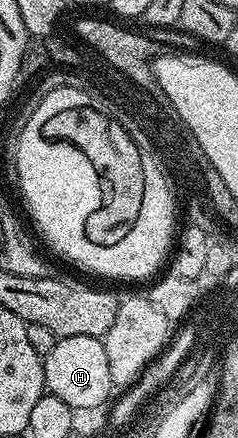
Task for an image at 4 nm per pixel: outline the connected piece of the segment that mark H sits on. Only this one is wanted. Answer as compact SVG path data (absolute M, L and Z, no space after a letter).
M64 337L59 339L56 345L52 345L52 353L44 357L42 365L46 378L46 391L49 394L60 397L64 405L73 407L75 412L90 411L98 407L112 392L112 384L109 377L108 360L105 353L105 345L99 337Z

